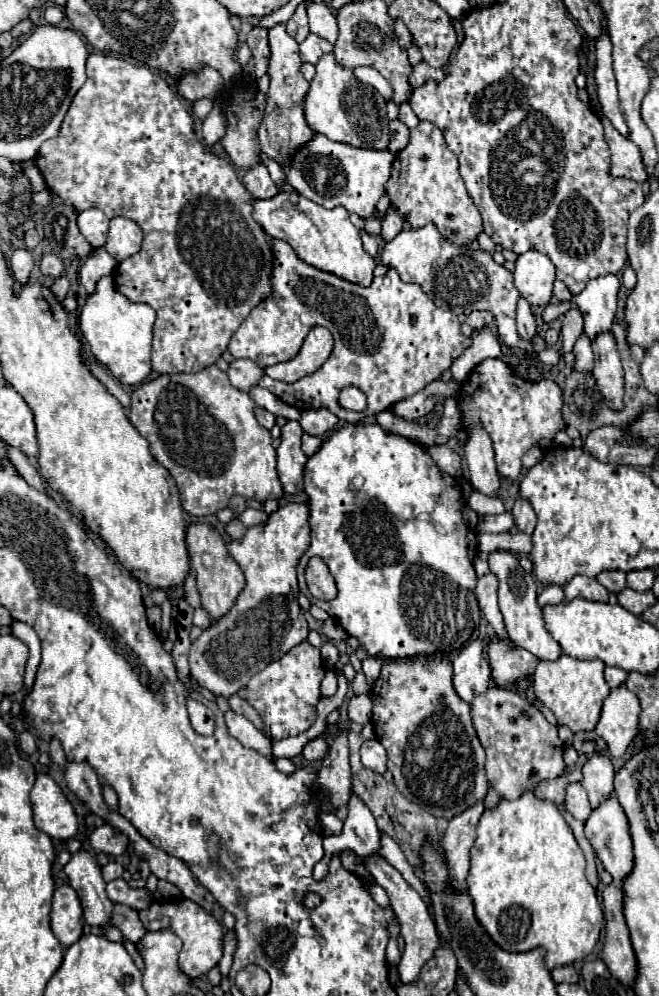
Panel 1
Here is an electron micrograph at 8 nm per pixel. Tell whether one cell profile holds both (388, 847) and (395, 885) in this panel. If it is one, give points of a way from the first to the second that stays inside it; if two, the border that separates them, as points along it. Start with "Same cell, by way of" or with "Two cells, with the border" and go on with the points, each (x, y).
Two cells, with the border (379, 853), (384, 856), (384, 859), (388, 860), (388, 863), (391, 863), (400, 871), (408, 885), (420, 894), (428, 908)

